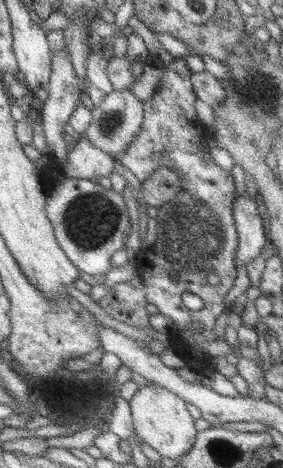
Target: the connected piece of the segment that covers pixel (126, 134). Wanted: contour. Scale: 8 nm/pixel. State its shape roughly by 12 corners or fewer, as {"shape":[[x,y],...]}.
{"shape":[[112,90],[94,106],[82,136],[111,155],[138,134],[142,105]]}

